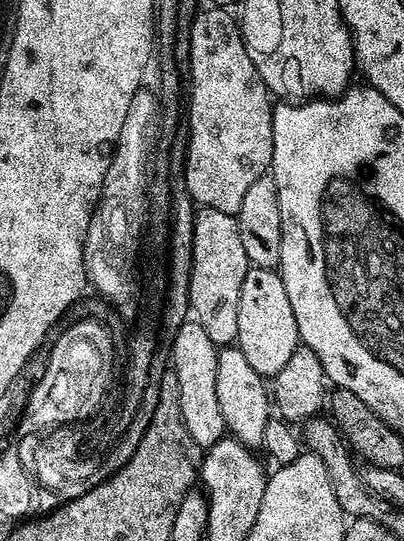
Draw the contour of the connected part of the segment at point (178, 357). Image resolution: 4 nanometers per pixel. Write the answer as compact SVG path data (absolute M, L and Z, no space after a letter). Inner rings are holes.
M193 319L183 322L171 344L170 368L177 371L177 388L181 391L181 419L185 419L185 431L193 435L193 443L206 451L216 445L227 433L227 424L217 404L217 359L219 349L205 335L205 331Z

